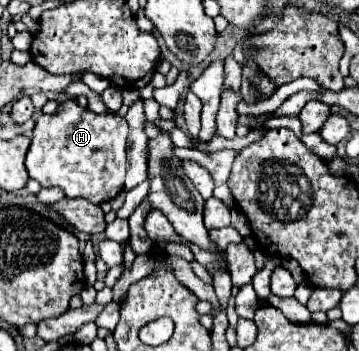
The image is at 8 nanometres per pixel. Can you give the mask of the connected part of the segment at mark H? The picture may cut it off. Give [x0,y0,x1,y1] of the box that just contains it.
[26,99,126,203]

